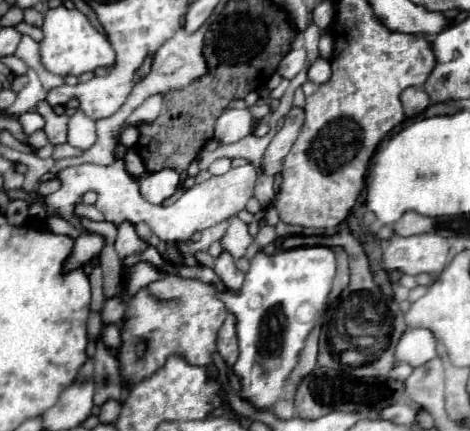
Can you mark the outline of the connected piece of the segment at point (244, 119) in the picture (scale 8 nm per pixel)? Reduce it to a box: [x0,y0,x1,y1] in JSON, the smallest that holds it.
[215,109,253,143]

